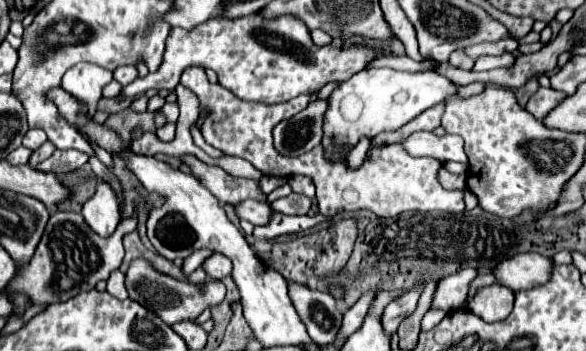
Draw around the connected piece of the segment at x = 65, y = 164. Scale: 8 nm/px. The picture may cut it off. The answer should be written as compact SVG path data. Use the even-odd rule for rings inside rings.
M54 151L52 157L48 157L46 161L42 161L36 169L44 171L44 173L70 173L76 171L80 167L84 167L88 163L88 155L80 153L80 151Z

